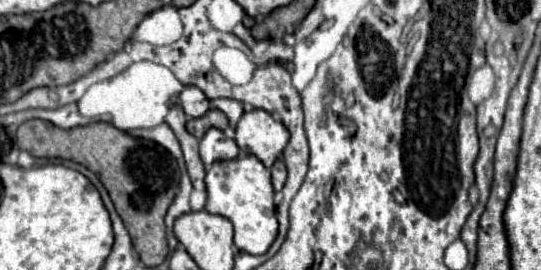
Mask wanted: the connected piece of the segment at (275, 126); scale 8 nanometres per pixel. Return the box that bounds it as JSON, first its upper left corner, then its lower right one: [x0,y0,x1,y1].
[234,109,290,167]

